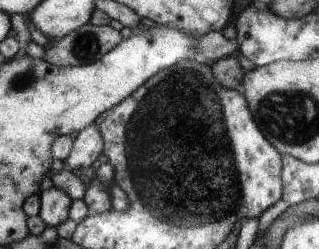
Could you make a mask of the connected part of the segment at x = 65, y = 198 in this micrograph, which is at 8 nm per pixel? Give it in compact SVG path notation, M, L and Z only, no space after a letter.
M53 185L51 188L43 190L41 193L41 212L42 219L48 226L60 225L68 217L71 217L71 205L74 200L67 191Z

